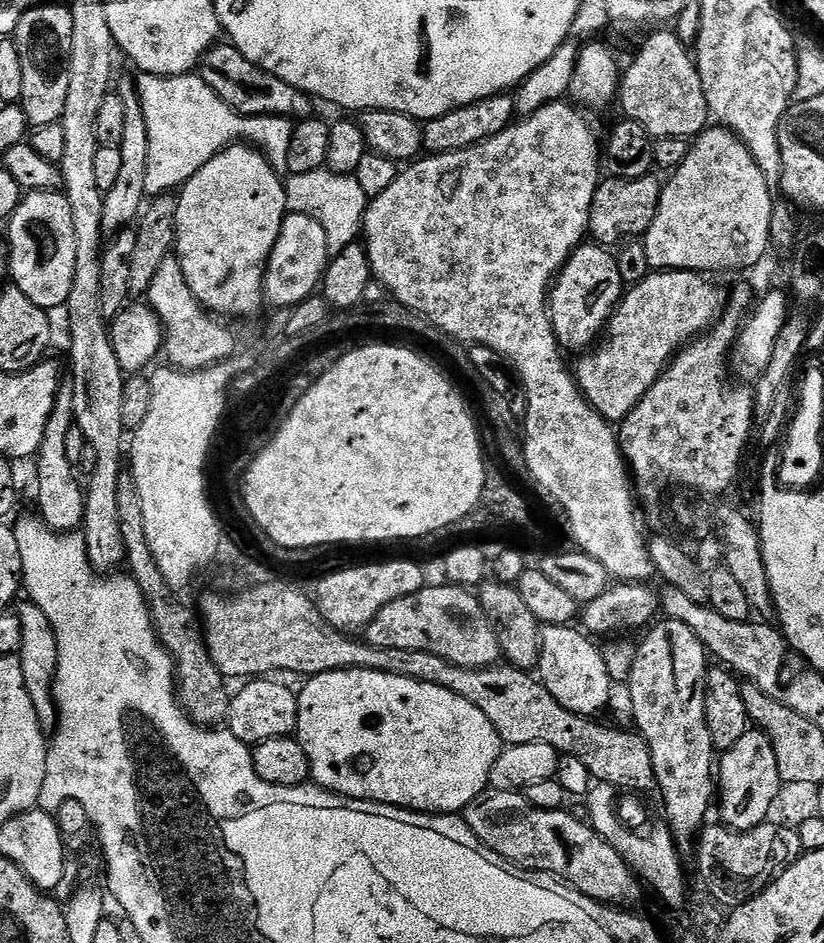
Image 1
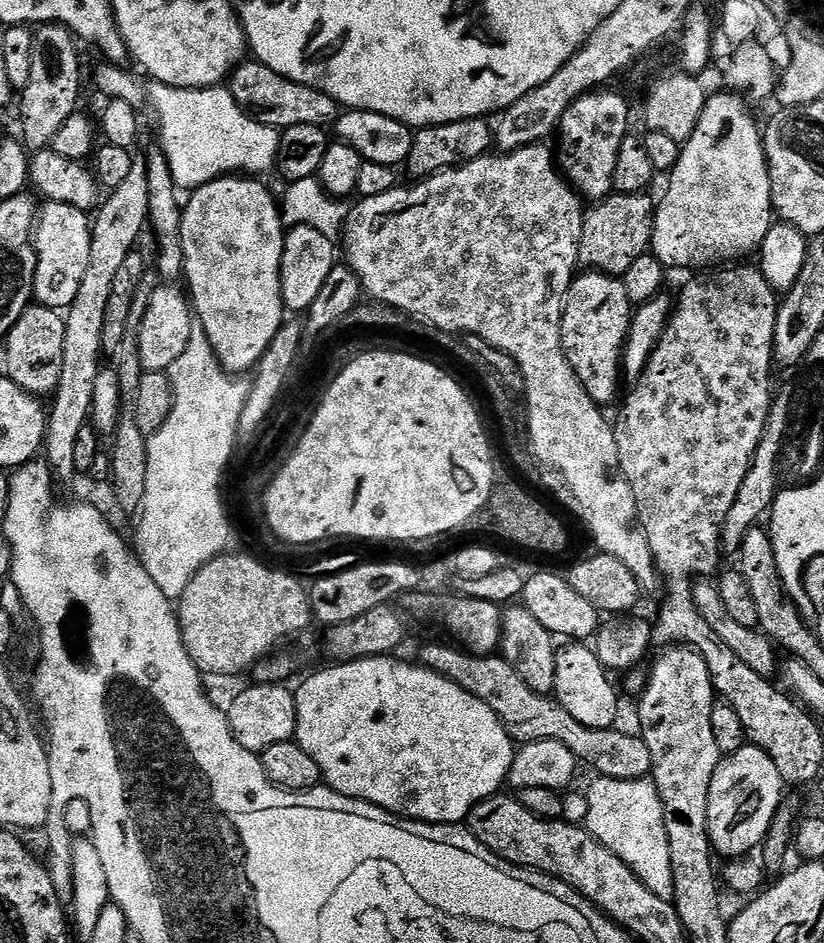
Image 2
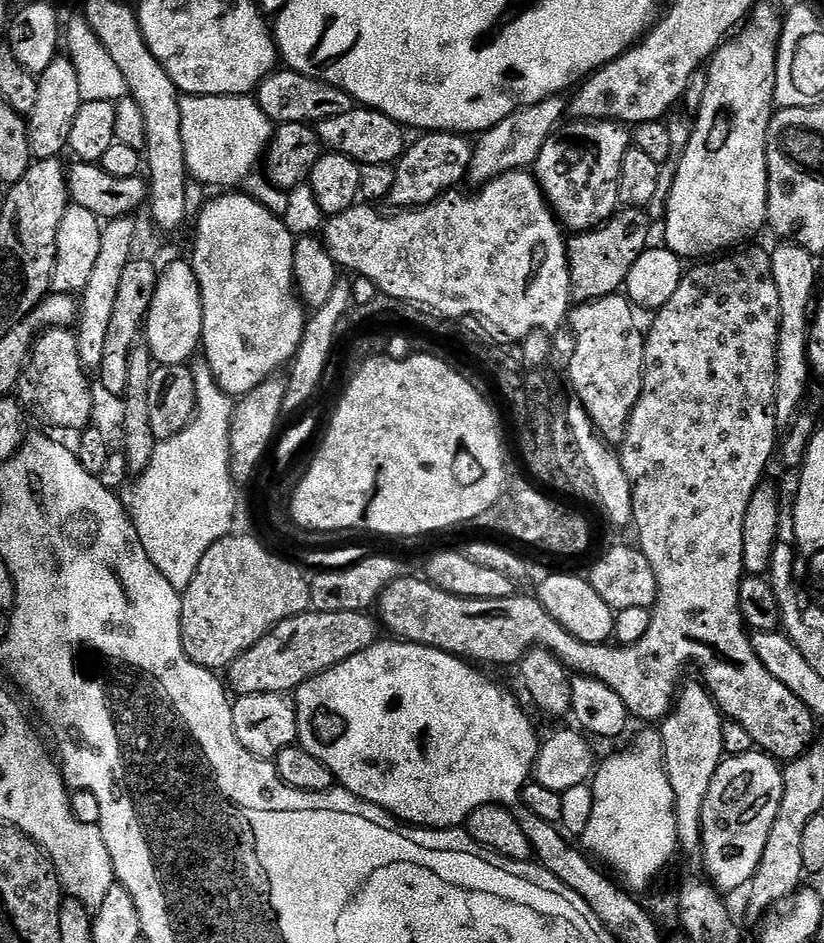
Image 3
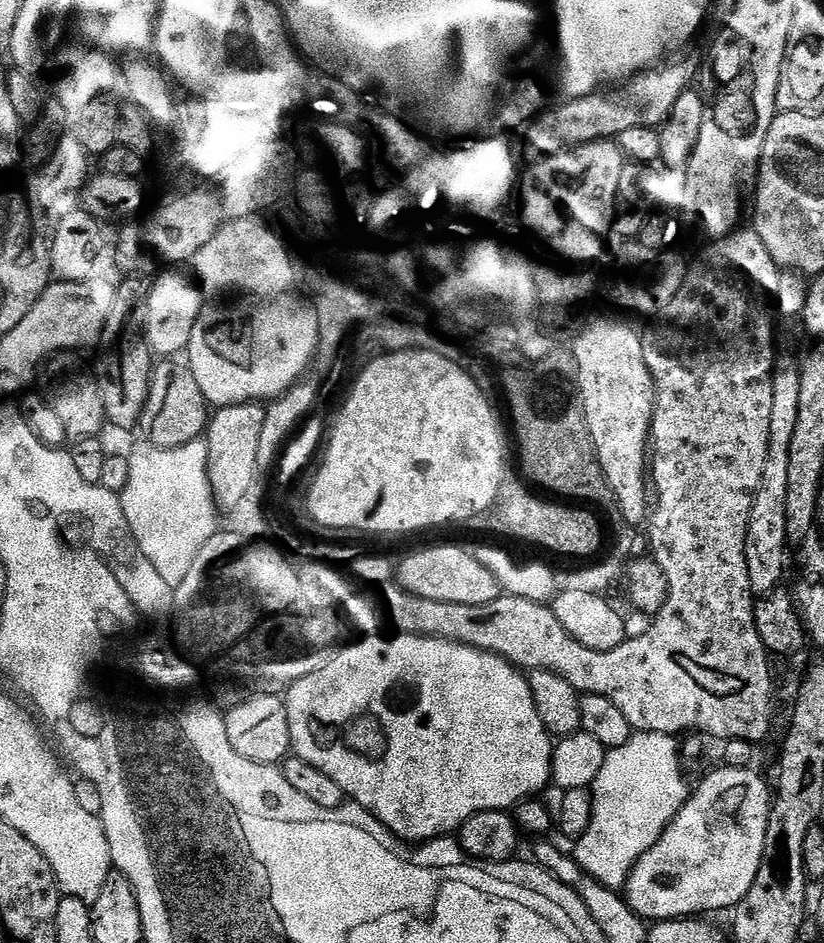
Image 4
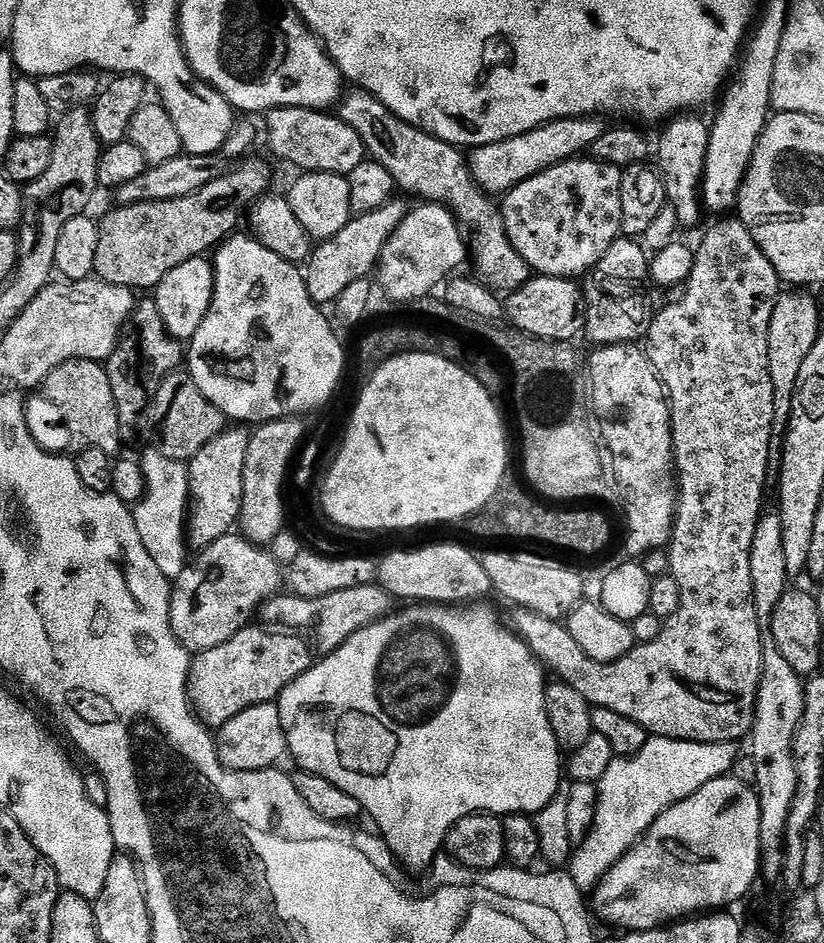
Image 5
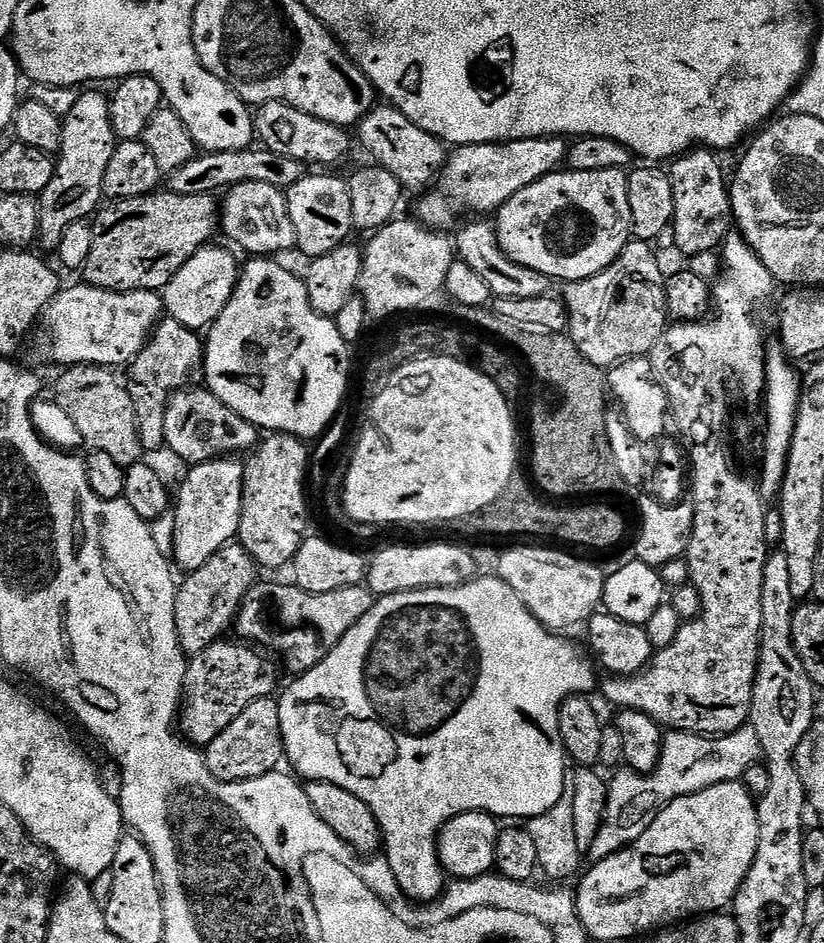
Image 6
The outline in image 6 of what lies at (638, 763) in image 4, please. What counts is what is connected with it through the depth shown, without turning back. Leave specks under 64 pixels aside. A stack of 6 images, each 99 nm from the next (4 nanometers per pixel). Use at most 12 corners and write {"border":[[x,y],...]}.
{"border":[[755,727],[726,736],[664,732],[651,774],[607,781],[604,821],[586,853],[605,860],[659,809],[740,782],[761,763]]}

